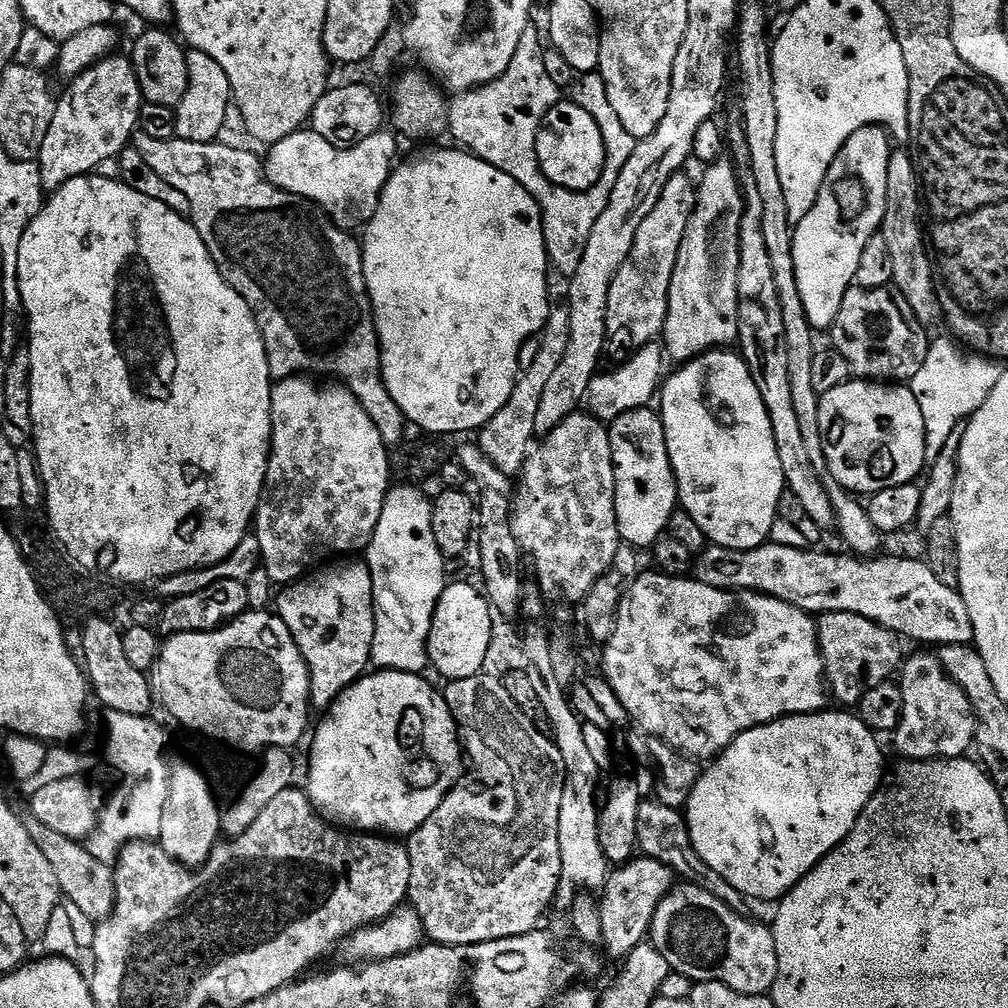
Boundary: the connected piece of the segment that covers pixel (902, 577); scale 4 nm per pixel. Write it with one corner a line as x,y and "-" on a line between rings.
771,542
754,550
709,546
695,557
694,579
718,590
760,592
790,602
790,606
798,606
798,610
809,614
858,614
890,629
905,641
917,640
920,646
973,643
966,602
956,588
938,579
923,559
903,560
900,556
881,555
867,560
852,554
836,557
828,552
812,551

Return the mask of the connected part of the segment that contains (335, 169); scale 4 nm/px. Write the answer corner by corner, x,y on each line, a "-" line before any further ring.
301,130
267,149
264,172
275,188
309,200
338,227
356,230
371,220
388,177
392,175
397,159
395,139
397,137
391,131
381,130
370,134
370,138
358,142
353,148
336,148
317,132

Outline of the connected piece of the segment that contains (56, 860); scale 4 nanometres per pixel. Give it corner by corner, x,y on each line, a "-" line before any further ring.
29,819
27,826
34,846
38,846
38,850
42,850
42,854
46,857
46,862
54,866
54,876
58,878
63,899
77,913
80,911
86,919
92,920
91,922
110,919
116,905
116,878
113,869
109,865
98,862
94,854
90,854
88,847
81,841
63,837
57,831
42,826
42,822
37,820

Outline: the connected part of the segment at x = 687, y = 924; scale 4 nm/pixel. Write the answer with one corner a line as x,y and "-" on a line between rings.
680,882
665,892
654,910
650,943
666,958
672,972
682,974
694,982
713,980
730,986
730,990
743,996
762,996
771,993
778,974
778,954
771,927
767,923
755,924
748,916
732,909
713,894
700,889
696,884

